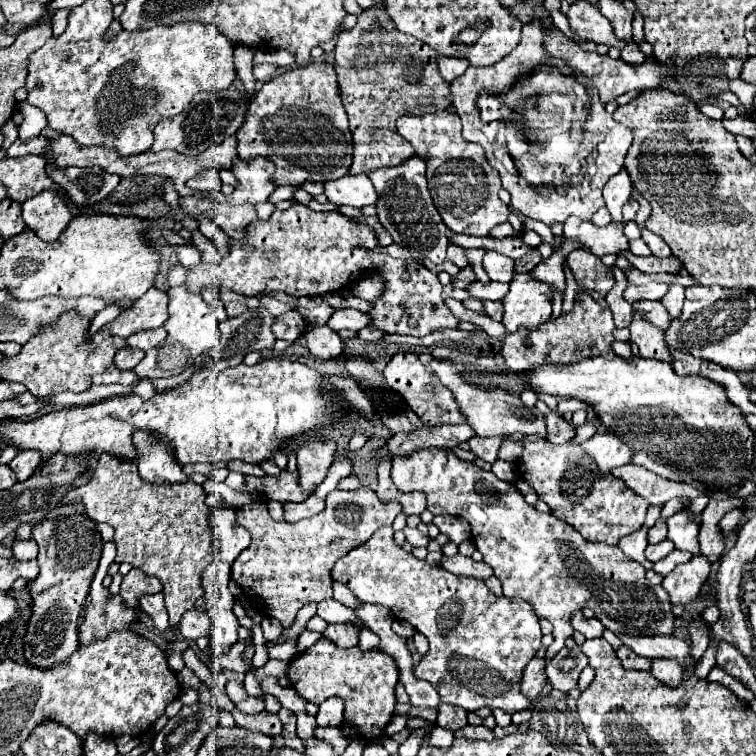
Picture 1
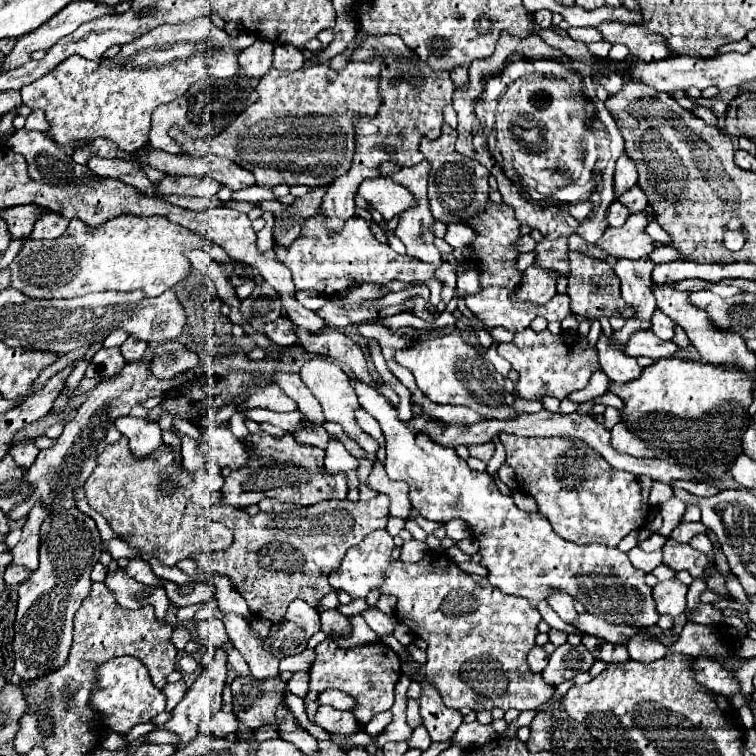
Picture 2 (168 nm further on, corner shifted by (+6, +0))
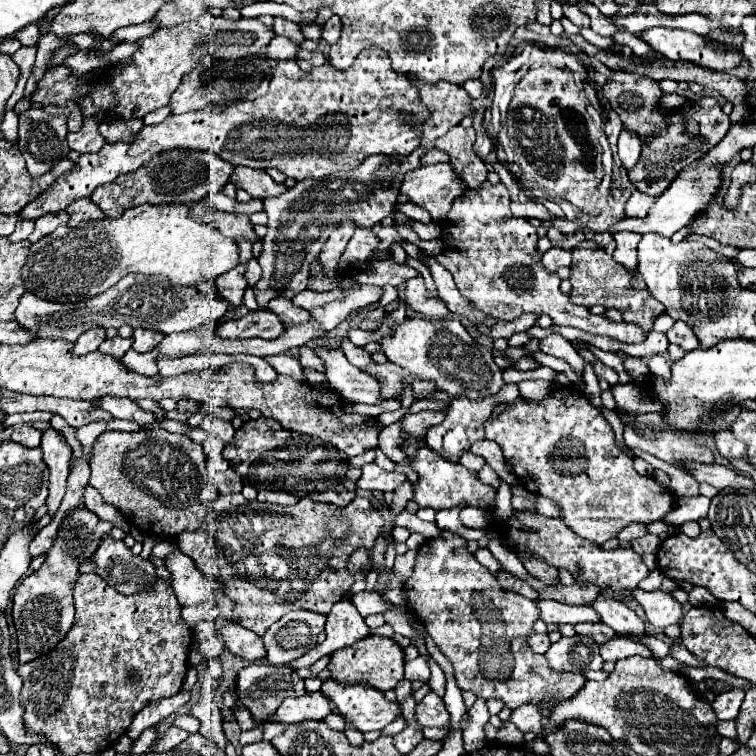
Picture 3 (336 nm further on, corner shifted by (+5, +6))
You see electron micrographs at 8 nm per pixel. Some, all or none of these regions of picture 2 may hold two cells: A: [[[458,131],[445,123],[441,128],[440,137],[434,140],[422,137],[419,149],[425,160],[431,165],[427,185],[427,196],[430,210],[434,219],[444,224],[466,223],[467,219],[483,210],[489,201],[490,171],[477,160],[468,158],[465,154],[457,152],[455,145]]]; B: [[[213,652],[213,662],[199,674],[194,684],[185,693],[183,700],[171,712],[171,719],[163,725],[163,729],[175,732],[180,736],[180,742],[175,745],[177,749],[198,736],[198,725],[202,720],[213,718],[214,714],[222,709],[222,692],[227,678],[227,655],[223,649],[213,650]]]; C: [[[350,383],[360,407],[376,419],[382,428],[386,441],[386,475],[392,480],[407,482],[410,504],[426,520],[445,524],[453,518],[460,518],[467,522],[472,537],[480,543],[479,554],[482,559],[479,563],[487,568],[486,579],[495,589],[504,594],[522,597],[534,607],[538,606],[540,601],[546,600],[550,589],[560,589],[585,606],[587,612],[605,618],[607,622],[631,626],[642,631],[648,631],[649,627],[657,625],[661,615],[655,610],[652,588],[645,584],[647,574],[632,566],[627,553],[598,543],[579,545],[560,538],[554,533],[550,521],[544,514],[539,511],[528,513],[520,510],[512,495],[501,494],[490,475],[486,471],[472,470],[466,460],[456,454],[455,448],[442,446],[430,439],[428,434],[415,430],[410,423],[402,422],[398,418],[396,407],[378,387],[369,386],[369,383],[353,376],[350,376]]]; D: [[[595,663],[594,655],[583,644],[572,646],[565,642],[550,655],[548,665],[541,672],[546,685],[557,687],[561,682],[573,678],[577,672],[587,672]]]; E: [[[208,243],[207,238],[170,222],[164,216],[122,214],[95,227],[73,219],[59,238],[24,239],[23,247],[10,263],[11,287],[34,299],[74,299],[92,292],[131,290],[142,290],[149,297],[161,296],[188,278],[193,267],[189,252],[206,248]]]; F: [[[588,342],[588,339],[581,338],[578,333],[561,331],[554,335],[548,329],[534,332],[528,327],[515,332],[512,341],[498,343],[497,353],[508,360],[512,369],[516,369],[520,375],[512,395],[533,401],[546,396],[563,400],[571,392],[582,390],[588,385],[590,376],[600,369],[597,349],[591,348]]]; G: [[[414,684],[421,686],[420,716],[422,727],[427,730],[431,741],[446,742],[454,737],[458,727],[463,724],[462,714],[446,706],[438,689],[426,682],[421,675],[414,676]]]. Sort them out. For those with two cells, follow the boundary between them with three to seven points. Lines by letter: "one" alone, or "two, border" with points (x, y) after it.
A: one
B: one
C: one
D: one
E: one
F: one
G: one

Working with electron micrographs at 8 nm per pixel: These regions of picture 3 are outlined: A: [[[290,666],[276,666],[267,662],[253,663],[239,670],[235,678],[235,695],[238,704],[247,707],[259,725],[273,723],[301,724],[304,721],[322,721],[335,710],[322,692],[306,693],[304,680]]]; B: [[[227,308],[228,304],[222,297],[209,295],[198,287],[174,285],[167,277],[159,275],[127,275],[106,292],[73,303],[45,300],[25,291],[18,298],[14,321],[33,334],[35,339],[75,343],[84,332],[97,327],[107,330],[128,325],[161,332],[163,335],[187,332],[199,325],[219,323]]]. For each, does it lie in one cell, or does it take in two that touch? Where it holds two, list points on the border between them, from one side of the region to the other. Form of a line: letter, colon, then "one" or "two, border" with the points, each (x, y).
A: two, border (306, 693), (297, 697), (287, 697), (276, 708), (270, 720)
B: one

